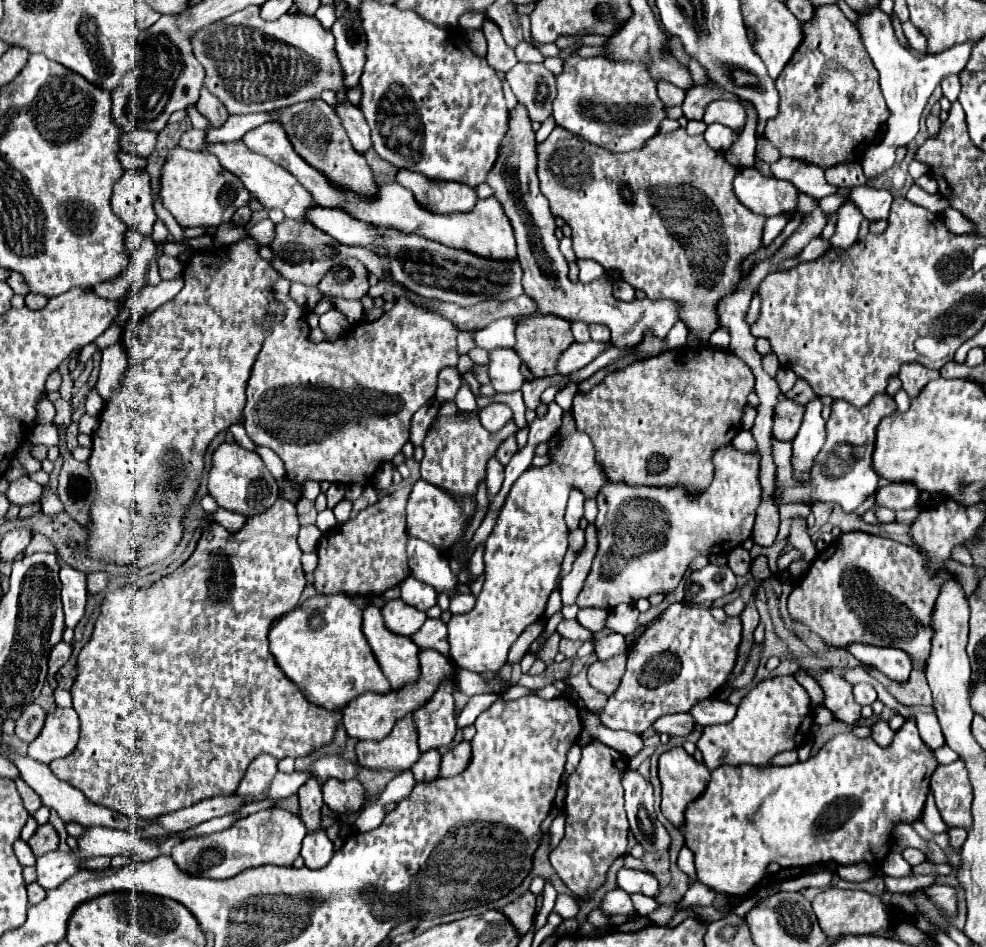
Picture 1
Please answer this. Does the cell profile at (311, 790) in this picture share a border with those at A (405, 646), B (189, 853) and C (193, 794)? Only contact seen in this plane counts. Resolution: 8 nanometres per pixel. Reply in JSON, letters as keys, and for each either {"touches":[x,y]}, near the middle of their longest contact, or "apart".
{"A":"apart","B":{"touches":[301,823]},"C":"apart"}

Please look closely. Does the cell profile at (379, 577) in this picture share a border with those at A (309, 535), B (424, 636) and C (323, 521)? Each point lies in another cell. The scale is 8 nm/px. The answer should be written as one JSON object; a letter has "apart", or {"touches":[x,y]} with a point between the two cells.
{"A":{"touches":[317,542]},"B":"apart","C":{"touches":[330,529]}}

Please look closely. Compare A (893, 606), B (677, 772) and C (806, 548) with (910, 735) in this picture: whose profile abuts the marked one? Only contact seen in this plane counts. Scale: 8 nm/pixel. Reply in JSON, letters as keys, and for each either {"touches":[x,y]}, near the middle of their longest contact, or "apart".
{"A":"apart","B":{"touches":[697,799]},"C":"apart"}

